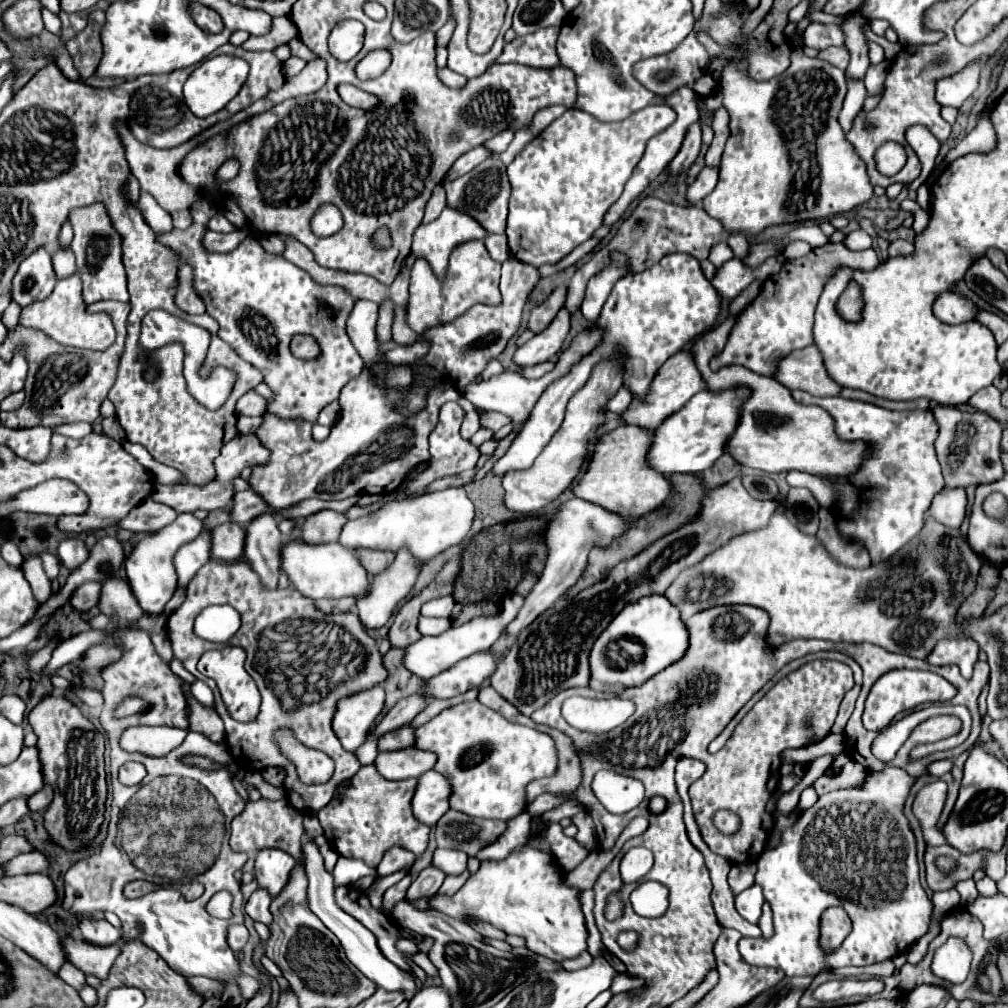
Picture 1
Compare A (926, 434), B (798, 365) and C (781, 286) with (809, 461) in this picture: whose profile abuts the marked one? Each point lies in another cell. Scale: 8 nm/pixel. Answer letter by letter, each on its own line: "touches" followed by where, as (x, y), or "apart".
A: touches (837, 434)
B: touches (782, 383)
C: touches (735, 364)

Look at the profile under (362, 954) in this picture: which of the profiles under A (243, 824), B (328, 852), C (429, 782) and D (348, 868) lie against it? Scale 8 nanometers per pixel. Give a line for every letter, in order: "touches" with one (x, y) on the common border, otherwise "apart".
A: touches (301, 846)
B: touches (323, 860)
C: apart
D: touches (334, 879)

